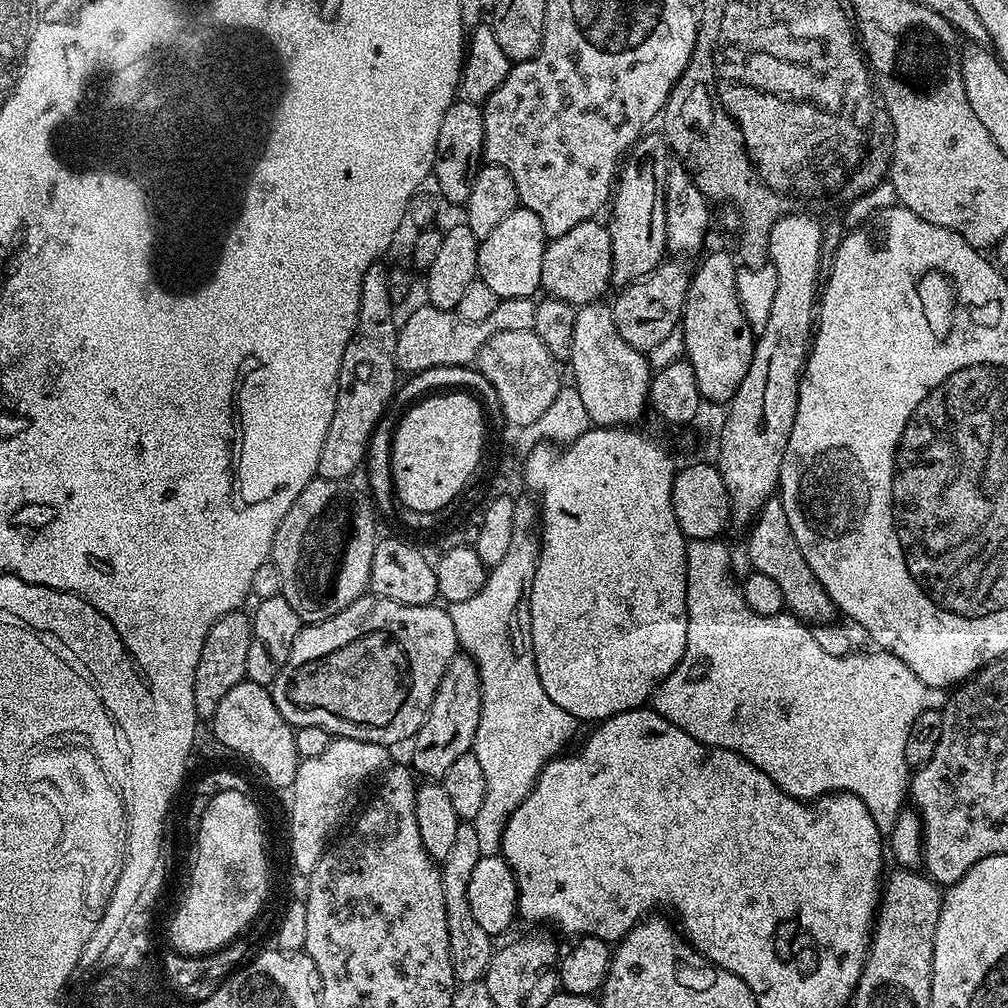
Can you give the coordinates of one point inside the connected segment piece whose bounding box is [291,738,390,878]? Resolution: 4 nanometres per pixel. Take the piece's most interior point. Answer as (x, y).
(325, 785)

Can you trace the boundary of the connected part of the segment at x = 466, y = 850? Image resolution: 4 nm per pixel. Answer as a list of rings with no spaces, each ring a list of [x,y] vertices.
[[[462,822],[457,833],[454,834],[453,847],[440,868],[443,902],[446,907],[447,937],[450,939],[451,966],[461,985],[470,983],[473,985],[483,979],[494,951],[493,937],[486,934],[486,930],[475,921],[469,902],[471,873],[481,857],[475,825],[470,822]]]

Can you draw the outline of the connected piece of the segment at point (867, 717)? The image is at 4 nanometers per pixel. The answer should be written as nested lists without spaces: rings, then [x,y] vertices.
[[[723,539],[714,540],[688,540],[686,550],[686,650],[678,662],[676,669],[655,688],[650,697],[652,711],[662,714],[666,722],[678,726],[678,730],[686,730],[690,738],[702,742],[707,748],[725,748],[736,752],[742,758],[746,758],[762,774],[766,774],[776,783],[776,786],[784,791],[787,796],[795,800],[815,802],[822,796],[834,792],[852,792],[862,802],[866,802],[866,810],[874,818],[876,825],[882,830],[890,830],[894,822],[900,817],[900,813],[906,804],[906,797],[910,792],[910,769],[906,762],[906,738],[910,738],[910,730],[914,722],[923,712],[940,710],[944,707],[946,692],[943,688],[931,688],[902,662],[892,652],[883,650],[871,650],[865,656],[849,654],[846,656],[835,656],[826,654],[822,646],[818,646],[818,638],[814,638],[812,628],[799,621],[791,614],[781,616],[769,616],[767,618],[754,614],[750,606],[746,606],[741,589],[732,581],[728,573],[728,548]]]

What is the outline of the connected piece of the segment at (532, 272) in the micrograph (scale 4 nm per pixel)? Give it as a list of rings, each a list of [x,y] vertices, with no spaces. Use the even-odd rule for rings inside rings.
[[[517,206],[492,233],[486,234],[486,238],[480,241],[476,267],[479,283],[484,283],[493,292],[493,297],[501,300],[535,297],[541,291],[542,254],[545,243],[546,237],[542,222],[538,222],[538,214],[534,214],[534,210],[529,208]]]

